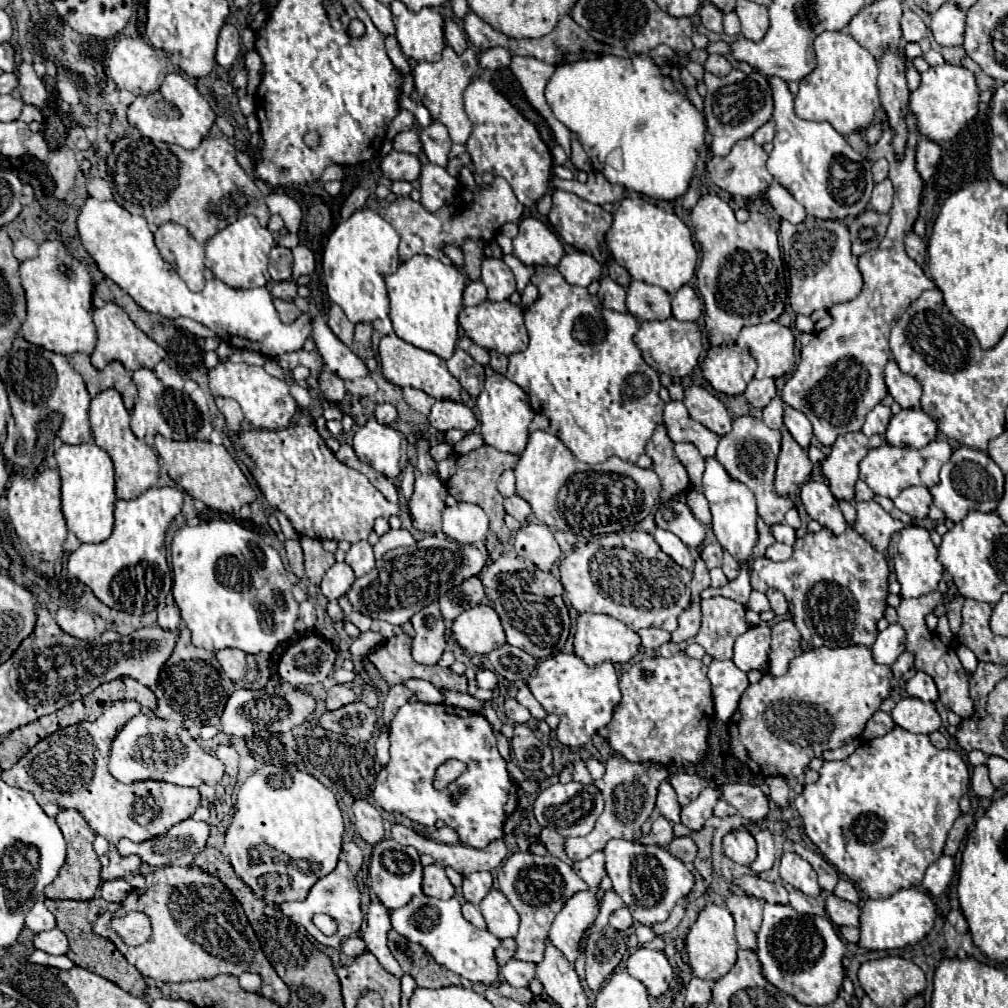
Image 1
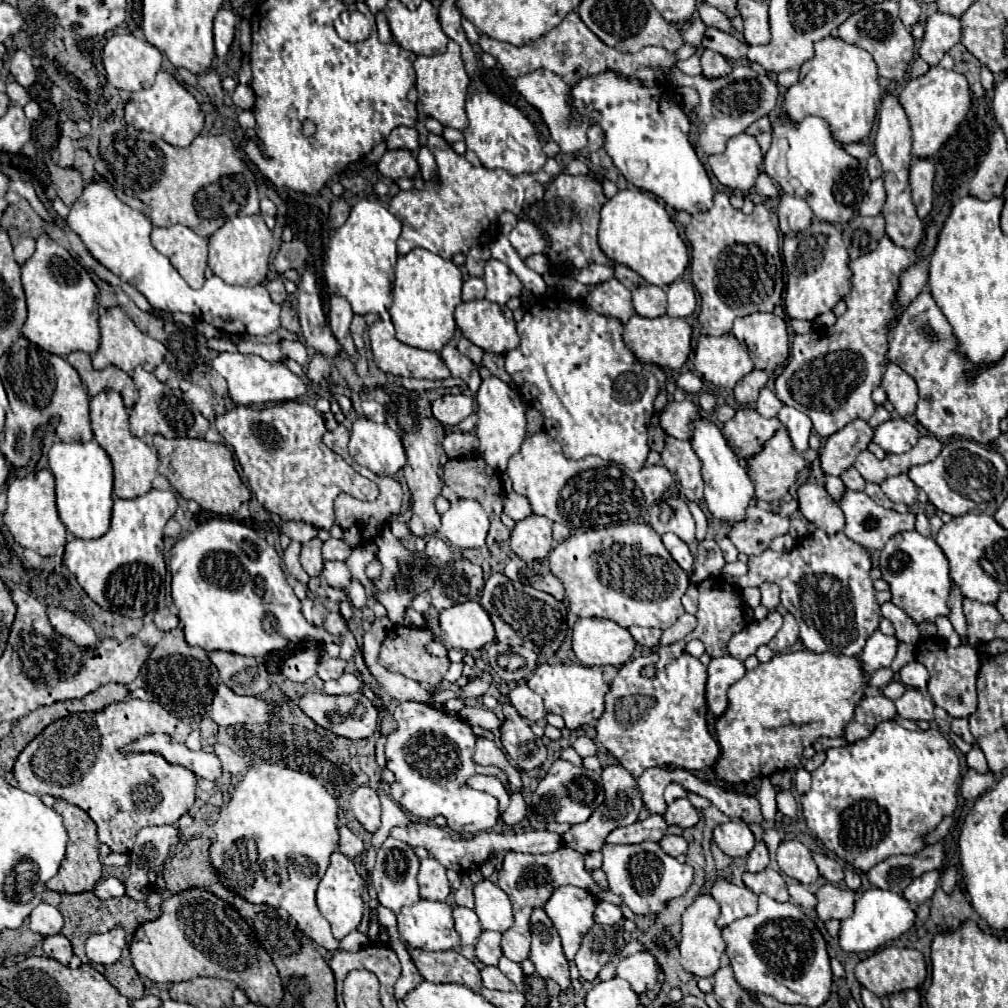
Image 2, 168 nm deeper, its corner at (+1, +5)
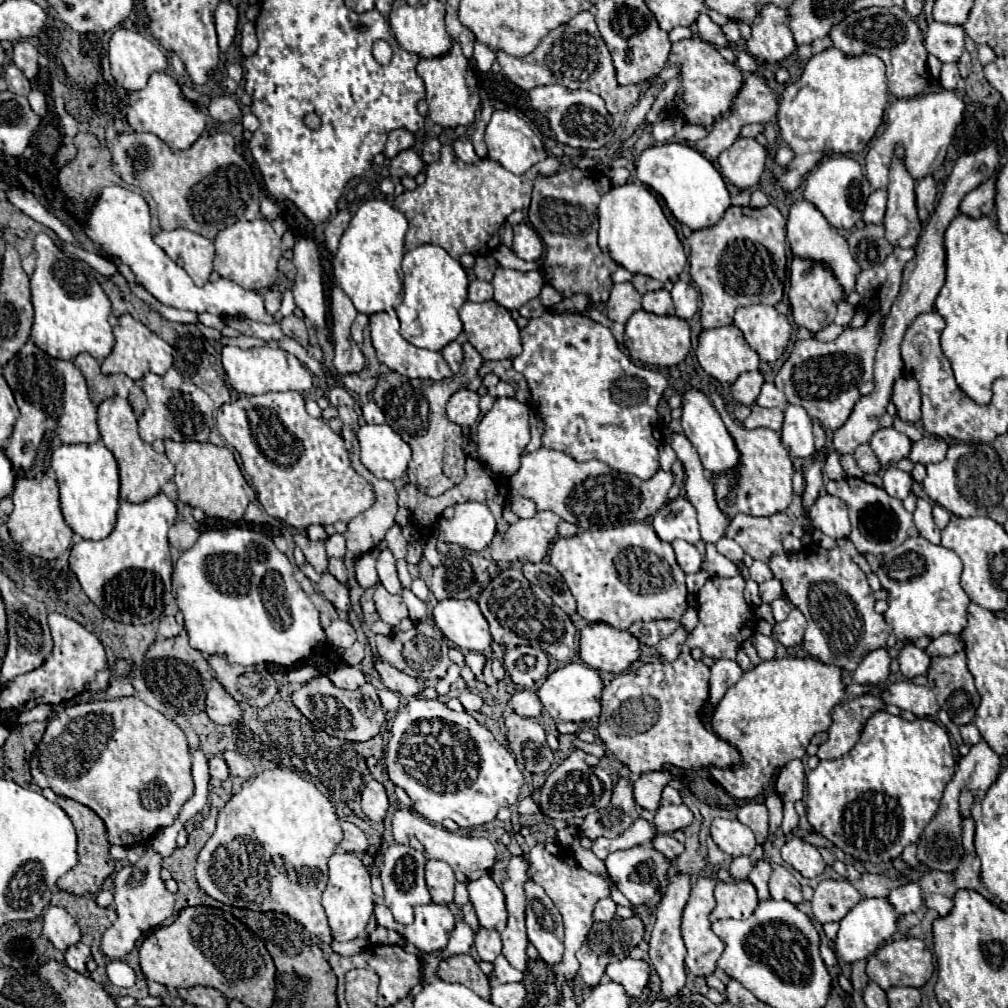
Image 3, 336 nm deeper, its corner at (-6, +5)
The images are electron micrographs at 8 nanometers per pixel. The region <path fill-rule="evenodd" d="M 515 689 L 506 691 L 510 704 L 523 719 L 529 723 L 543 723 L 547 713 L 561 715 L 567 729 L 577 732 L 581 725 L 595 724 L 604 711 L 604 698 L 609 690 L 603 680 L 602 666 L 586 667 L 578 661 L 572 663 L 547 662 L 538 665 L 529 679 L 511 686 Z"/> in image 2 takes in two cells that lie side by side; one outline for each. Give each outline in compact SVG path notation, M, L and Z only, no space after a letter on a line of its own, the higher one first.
M578 661L572 663L547 662L538 665L537 670L525 681L526 685L538 693L544 701L548 713L561 715L567 729L577 732L581 725L595 724L604 711L604 698L609 690L603 680L602 666L586 667Z
M525 681L515 683L511 687L515 687L515 689L507 690L506 693L509 696L510 704L513 705L519 716L528 720L529 723L543 723L548 712L542 697L532 691Z

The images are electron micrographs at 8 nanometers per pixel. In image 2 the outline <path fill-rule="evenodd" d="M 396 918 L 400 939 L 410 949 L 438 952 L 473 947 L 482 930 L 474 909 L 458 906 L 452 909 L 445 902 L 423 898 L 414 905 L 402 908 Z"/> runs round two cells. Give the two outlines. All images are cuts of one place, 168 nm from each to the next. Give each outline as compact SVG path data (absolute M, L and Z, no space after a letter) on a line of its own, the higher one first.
M421 899L396 914L399 936L410 949L458 950L452 907L442 901Z
M457 906L452 909L452 917L456 936L459 937L458 948L476 945L482 928L475 910Z

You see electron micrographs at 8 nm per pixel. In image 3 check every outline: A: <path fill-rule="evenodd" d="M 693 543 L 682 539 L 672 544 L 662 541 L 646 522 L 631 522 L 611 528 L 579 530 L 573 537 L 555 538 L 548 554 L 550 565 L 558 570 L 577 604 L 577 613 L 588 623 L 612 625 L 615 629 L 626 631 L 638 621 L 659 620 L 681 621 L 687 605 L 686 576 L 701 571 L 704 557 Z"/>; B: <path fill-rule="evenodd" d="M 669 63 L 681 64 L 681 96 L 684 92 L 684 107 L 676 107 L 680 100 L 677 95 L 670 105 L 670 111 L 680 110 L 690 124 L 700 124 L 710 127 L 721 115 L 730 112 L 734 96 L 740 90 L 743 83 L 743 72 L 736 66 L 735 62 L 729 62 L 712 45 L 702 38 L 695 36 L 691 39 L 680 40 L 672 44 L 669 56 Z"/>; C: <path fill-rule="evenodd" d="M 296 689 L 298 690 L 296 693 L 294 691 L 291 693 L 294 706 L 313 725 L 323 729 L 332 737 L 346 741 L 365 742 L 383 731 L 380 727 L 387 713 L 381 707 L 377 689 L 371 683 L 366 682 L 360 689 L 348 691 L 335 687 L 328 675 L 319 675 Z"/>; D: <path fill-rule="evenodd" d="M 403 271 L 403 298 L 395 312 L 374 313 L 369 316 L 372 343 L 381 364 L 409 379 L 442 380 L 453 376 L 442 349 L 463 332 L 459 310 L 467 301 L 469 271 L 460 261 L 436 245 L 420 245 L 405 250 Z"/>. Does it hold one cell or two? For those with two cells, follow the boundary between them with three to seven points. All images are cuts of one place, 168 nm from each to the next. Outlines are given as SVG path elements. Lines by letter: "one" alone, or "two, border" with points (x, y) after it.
A: two, border (671, 544), (675, 560), (686, 575)
B: one
C: one
D: two, border (394, 312), (399, 322), (398, 330), (409, 342), (416, 346), (440, 352)

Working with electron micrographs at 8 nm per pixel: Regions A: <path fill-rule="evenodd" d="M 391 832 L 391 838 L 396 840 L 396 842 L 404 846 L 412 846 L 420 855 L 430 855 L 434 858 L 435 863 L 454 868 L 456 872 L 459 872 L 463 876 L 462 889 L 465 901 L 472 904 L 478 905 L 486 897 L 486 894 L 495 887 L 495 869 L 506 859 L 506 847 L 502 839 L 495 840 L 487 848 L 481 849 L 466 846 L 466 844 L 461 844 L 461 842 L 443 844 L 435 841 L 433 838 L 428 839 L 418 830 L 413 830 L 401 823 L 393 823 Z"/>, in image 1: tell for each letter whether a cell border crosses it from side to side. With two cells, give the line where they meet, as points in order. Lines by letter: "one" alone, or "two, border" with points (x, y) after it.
A: two, border (493, 872), (490, 870), (480, 870), (463, 876)

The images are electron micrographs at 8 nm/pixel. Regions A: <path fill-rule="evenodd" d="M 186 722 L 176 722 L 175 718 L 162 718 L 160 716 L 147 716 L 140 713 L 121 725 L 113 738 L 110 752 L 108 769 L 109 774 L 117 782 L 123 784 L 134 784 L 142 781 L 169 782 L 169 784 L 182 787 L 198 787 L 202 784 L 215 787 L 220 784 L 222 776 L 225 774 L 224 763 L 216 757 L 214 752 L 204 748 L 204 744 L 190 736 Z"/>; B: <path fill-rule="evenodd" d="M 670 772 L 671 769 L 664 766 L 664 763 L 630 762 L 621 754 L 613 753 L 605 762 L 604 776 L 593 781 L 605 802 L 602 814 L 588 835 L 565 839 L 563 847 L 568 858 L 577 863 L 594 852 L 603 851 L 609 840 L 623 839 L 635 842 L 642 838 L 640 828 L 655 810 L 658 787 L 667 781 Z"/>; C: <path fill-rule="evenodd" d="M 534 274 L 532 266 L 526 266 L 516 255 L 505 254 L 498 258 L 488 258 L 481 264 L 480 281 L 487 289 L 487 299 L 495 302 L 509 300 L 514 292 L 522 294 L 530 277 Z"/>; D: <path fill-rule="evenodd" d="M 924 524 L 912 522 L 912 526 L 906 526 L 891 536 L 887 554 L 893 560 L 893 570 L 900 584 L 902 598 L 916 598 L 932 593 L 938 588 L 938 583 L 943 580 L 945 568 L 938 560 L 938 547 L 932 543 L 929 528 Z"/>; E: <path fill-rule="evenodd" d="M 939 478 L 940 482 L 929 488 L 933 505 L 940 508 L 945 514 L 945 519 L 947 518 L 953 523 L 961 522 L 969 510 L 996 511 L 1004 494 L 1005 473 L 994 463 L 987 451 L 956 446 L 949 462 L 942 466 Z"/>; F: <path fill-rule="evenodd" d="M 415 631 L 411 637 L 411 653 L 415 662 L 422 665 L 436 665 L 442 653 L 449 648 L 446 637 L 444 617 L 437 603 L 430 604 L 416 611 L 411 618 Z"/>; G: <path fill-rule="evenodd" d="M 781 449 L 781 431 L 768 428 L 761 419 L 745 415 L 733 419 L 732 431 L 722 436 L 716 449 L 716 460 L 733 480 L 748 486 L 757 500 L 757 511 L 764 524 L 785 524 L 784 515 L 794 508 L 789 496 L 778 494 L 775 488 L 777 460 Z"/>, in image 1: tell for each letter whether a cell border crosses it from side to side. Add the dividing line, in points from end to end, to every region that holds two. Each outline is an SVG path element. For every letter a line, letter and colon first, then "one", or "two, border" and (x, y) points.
A: one
B: one
C: two, border (500, 259), (510, 268), (517, 290)
D: one
E: one
F: one
G: one

